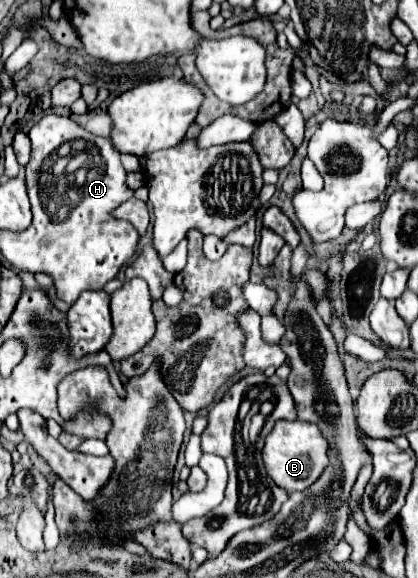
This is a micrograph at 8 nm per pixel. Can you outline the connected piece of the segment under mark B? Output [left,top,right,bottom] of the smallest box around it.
[262,420,328,492]

